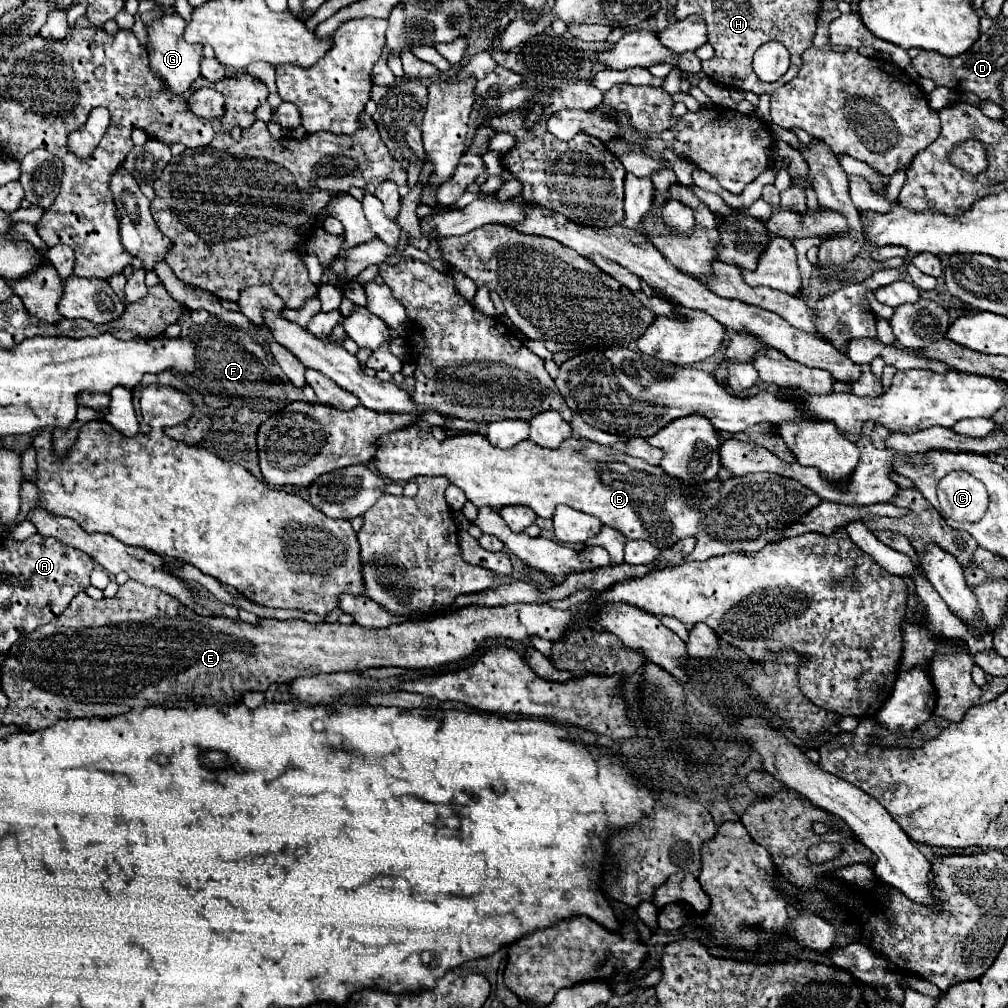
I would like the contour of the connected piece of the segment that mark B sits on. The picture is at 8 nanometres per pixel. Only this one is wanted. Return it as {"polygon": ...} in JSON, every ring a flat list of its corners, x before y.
{"polygon":[[426,421,386,435,380,441,374,459,376,469,394,481,410,481,418,475,444,475,452,485,460,487,468,501,472,501,476,507,488,505,498,509,506,505,526,505,532,507,538,517,550,519,556,511,556,505,568,505,598,517,604,525,620,531,628,539,646,539,658,549,672,547,676,539,694,537,694,561,706,561,714,555,738,551,752,553,760,551,764,545,784,539,784,531,790,527,790,519,802,519,806,515,806,491,810,491,808,487,802,487,800,481,792,481,774,473,730,477,726,481,716,477,712,481,702,481,700,485,684,485,674,477,668,477,668,473,660,471,660,467,654,467,642,459,634,459,622,449,602,447,594,441,574,437,566,439,558,449,544,449,530,439,520,441,512,449,498,449,492,447,480,433,454,435,438,443]]}

